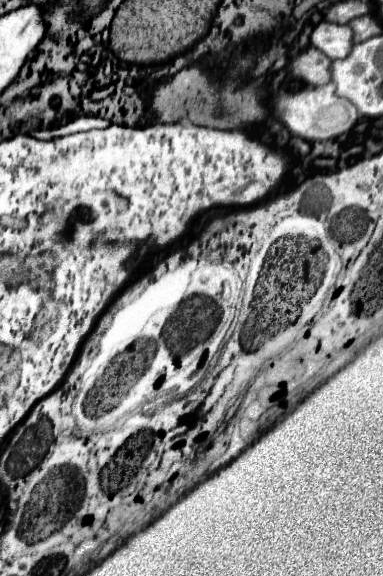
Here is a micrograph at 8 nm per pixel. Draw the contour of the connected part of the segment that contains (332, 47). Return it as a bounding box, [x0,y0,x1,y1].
[310,22,352,60]

